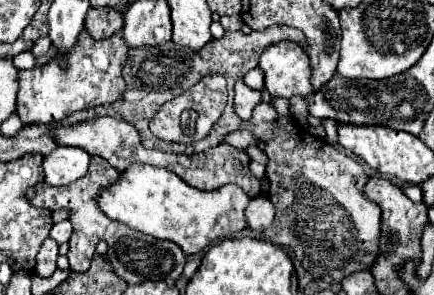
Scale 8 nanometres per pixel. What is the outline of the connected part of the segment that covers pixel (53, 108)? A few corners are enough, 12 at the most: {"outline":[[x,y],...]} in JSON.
{"outline":[[122,33],[18,71],[24,125],[118,101]]}

